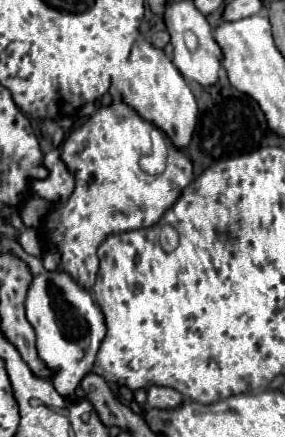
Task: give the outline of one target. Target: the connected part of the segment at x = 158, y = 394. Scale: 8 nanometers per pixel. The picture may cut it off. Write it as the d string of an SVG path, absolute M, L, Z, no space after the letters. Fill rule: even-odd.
M150 386L146 390L148 394L148 406L152 408L176 408L184 396L180 392L176 392L174 388L166 388L166 386Z

